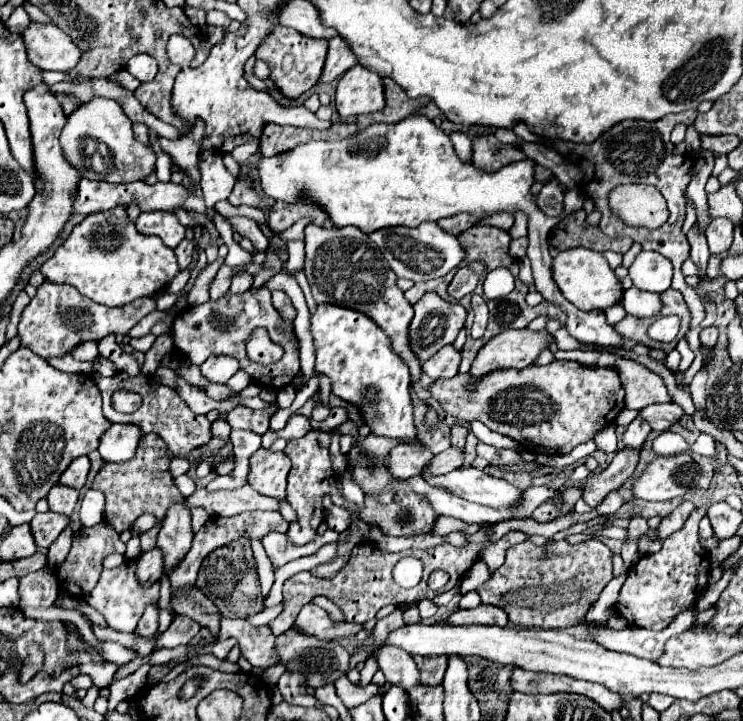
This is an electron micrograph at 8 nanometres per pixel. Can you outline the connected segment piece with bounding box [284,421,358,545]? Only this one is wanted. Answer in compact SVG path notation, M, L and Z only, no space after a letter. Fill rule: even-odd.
M344 421L342 425L338 425L332 431L312 429L308 435L304 435L300 439L290 439L286 449L284 449L284 453L292 461L292 469L290 469L290 475L287 478L286 499L298 515L298 519L292 521L290 529L286 531L286 537L288 537L288 541L292 541L292 545L306 545L308 541L312 541L316 537L316 529L322 523L322 515L324 515L324 507L322 507L324 495L330 495L333 504L344 507L348 511L356 509L334 487L336 475L334 475L332 465L328 461L328 447L330 447L334 433L358 433L358 425L354 421Z

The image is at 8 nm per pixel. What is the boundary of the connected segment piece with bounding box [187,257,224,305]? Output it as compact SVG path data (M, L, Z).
M217 258L214 262L208 263L206 267L198 274L194 286L187 293L187 300L191 305L200 305L209 300L209 285L215 276L224 259Z

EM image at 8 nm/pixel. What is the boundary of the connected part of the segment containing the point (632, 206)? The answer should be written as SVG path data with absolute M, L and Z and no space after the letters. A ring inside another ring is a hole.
M618 185L608 195L615 215L630 227L656 229L668 219L668 209L662 193L652 185Z

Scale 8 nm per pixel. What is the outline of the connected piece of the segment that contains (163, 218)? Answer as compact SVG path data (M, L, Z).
M170 211L140 213L136 219L136 229L140 229L144 235L158 235L172 249L184 239L184 227Z

